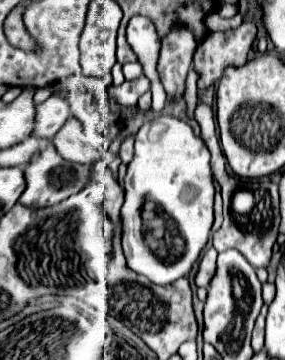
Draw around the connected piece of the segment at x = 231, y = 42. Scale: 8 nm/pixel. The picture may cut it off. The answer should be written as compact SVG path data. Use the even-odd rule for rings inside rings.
M244 22L236 30L210 32L193 56L193 67L198 73L198 88L214 84L226 66L244 66L248 52L256 40L256 24Z

